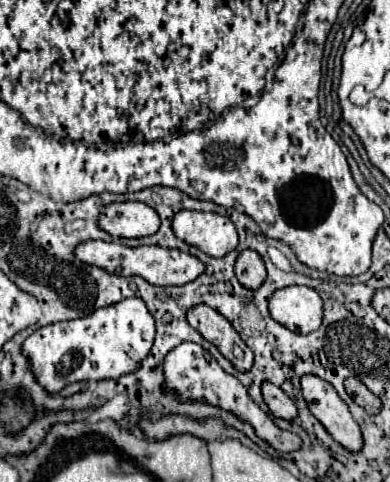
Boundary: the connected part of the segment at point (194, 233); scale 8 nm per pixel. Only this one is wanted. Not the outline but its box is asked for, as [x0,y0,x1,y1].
[173,210,239,258]

